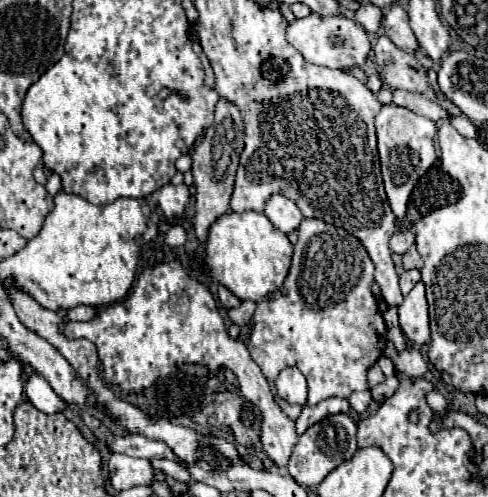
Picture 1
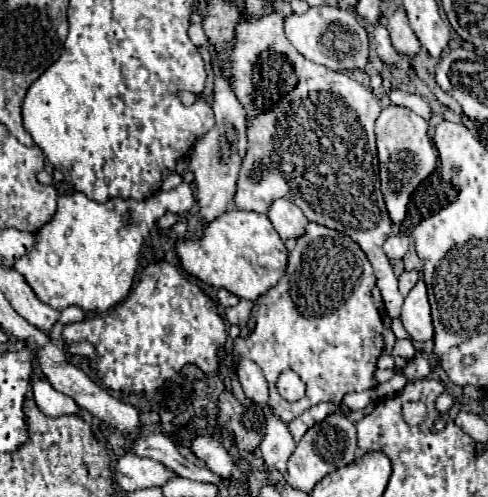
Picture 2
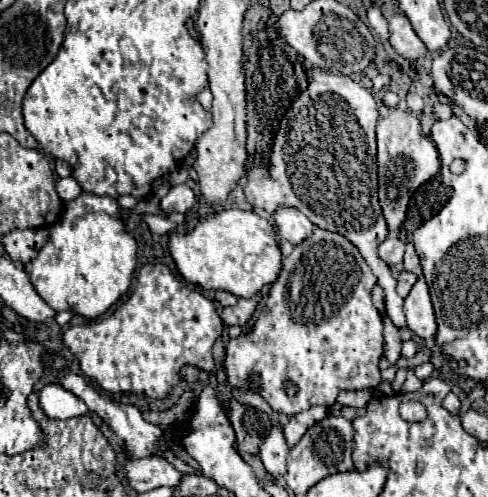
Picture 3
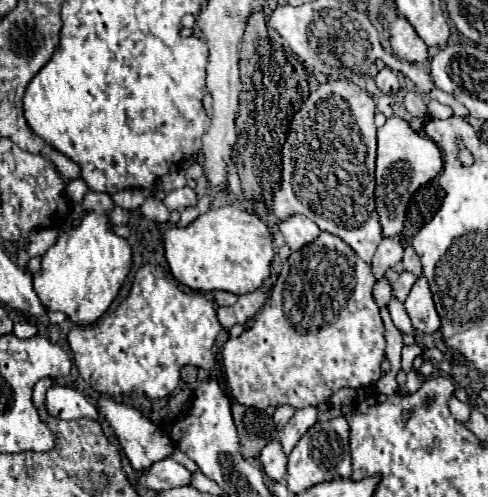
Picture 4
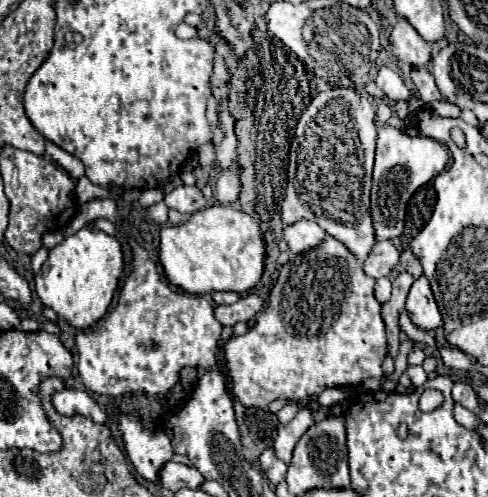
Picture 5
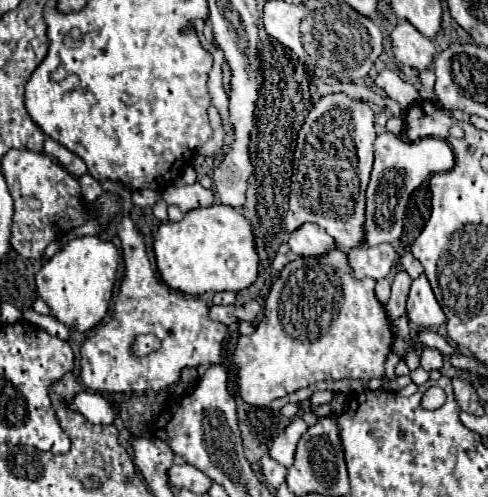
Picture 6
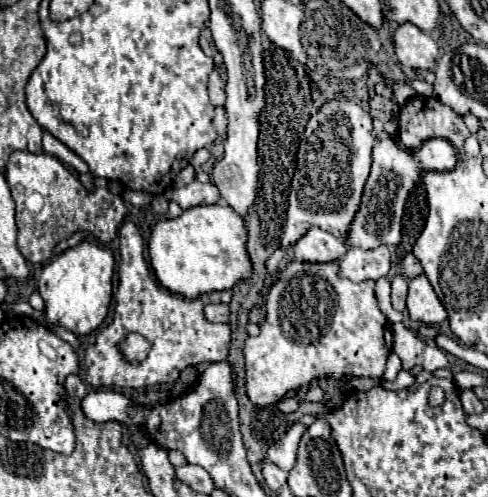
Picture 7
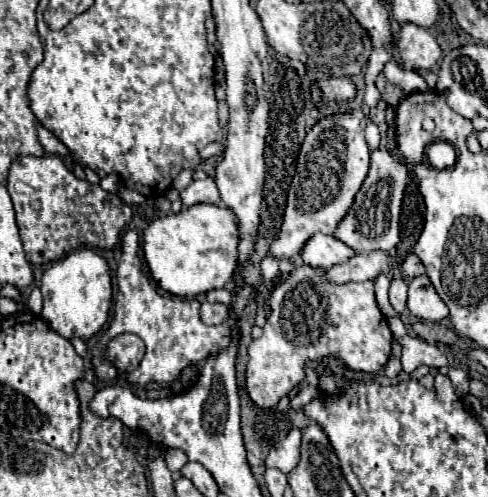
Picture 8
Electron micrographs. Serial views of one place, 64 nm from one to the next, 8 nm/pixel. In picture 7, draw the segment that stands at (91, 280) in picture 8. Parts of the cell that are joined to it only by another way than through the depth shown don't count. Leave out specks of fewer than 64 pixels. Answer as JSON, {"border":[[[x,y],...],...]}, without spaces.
{"border":[[[80,242],[64,254],[50,260],[38,280],[38,292],[44,298],[44,320],[50,326],[62,326],[78,336],[94,332],[106,318],[112,300],[114,256],[96,242]]]}

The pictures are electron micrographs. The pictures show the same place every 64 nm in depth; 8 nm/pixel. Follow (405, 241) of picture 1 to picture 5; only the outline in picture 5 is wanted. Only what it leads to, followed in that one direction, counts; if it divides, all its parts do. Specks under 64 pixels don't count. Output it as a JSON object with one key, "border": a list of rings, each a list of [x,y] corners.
{"border":[[[392,240],[376,242],[372,252],[364,260],[364,272],[372,278],[384,278],[398,264],[400,250],[392,244]]]}

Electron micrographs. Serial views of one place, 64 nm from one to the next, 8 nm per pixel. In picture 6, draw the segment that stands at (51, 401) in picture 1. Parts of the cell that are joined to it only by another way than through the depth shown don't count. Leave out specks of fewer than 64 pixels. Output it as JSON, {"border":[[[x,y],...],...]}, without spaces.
{"border":[[[80,392],[74,396],[72,410],[84,414],[92,424],[112,424],[116,418],[114,400],[106,398],[100,392]]]}

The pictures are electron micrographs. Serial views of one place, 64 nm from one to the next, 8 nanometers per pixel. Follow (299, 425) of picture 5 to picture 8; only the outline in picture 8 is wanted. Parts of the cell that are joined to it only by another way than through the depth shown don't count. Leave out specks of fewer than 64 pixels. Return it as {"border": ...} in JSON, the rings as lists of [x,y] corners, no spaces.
{"border":[[[292,428],[284,440],[270,448],[270,454],[264,464],[266,468],[278,468],[280,472],[290,474],[298,460],[300,460],[300,430]]]}

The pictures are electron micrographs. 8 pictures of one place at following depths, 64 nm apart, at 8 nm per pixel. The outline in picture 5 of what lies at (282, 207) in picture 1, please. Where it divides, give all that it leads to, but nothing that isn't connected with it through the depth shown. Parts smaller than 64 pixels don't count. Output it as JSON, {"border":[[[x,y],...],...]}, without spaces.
{"border":[[[300,220],[284,228],[284,240],[288,242],[294,254],[302,254],[320,246],[326,236],[328,234],[316,222],[310,222],[310,220]]]}

